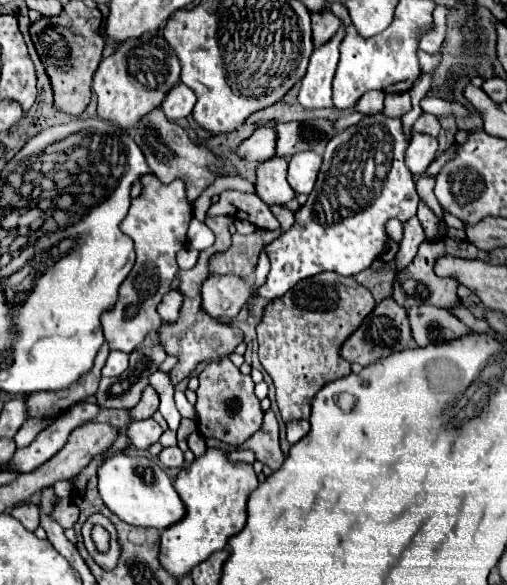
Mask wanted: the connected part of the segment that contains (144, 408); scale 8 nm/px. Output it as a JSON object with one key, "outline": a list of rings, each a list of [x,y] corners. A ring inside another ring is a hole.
{"outline":[[[148,386],[144,390],[140,404],[136,404],[136,408],[132,408],[130,414],[132,414],[132,420],[136,420],[136,418],[140,420],[140,418],[150,418],[156,410],[158,410],[158,394],[154,392],[152,386]]]}

